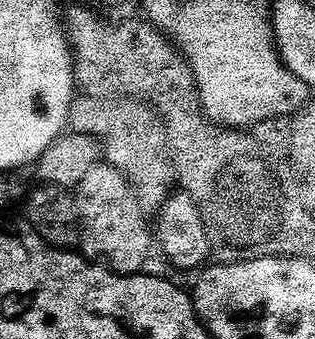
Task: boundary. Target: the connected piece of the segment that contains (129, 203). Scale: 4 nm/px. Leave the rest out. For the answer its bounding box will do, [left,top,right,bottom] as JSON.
[75,161,155,275]

